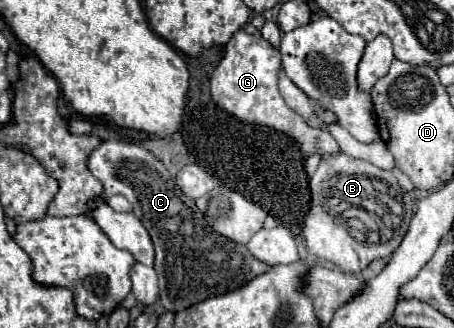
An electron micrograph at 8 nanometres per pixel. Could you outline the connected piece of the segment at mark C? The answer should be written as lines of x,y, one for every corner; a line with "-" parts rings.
106,140
88,158
90,172
104,184
104,194
124,196
140,218
156,248
154,270
158,272
160,302
170,312
180,312
210,296
242,288
270,266
256,260
244,244
236,244
218,234
172,180
166,166
136,142

